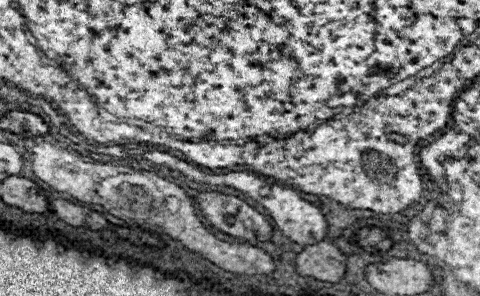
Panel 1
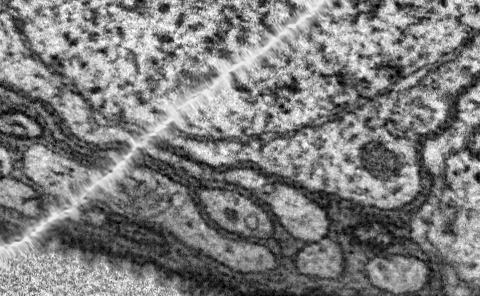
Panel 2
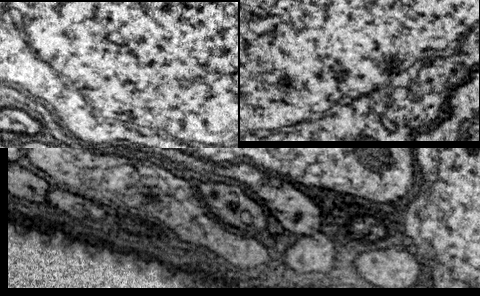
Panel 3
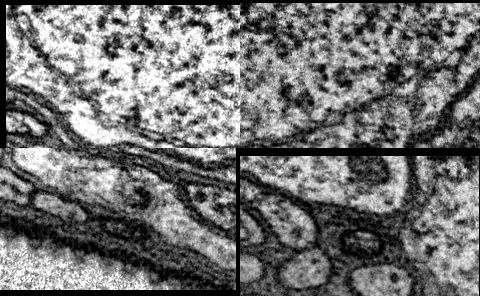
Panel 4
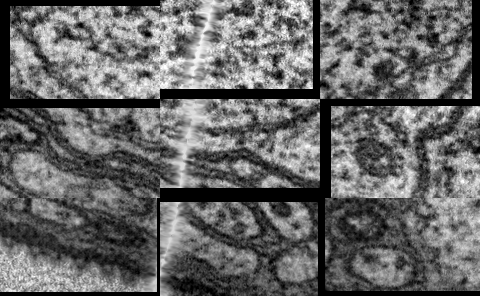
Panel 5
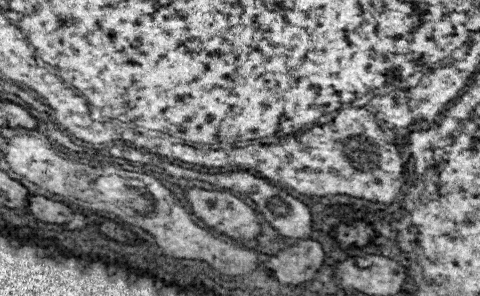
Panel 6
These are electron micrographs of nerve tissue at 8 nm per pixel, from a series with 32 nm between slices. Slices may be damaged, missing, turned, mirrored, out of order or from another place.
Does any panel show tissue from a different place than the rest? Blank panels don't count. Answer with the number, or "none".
none

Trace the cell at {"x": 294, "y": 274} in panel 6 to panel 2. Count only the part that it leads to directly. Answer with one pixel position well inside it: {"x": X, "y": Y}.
{"x": 326, "y": 259}

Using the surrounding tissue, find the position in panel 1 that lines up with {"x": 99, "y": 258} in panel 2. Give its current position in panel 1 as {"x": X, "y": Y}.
{"x": 95, "y": 261}

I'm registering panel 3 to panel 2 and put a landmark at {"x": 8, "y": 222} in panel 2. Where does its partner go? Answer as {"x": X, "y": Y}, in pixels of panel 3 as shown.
{"x": 19, "y": 211}

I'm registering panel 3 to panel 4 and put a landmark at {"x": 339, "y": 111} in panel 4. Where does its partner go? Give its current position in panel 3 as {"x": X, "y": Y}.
{"x": 338, "y": 101}

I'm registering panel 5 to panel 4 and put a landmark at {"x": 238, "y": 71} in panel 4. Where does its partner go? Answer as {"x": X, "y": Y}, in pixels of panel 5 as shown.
{"x": 226, "y": 52}

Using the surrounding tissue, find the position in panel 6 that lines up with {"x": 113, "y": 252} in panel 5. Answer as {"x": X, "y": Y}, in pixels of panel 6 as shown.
{"x": 117, "y": 252}

